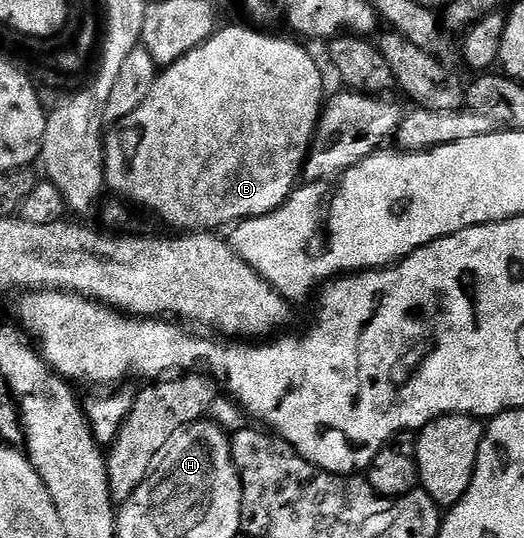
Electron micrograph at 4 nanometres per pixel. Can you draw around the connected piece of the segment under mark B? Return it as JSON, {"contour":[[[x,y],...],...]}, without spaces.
{"contour":[[[227,27],[224,29],[216,30],[215,34],[210,35],[201,45],[197,45],[197,49],[193,49],[189,53],[185,53],[185,57],[178,59],[176,63],[169,64],[168,67],[162,68],[155,76],[155,84],[153,89],[149,89],[149,97],[145,97],[145,101],[141,101],[141,105],[137,105],[137,109],[133,109],[133,113],[129,113],[129,117],[119,120],[106,132],[105,142],[103,145],[103,173],[105,176],[105,183],[108,188],[111,187],[116,191],[119,196],[124,200],[132,199],[139,207],[144,207],[147,211],[152,211],[157,218],[163,223],[168,223],[169,226],[175,227],[171,229],[178,229],[183,233],[207,233],[212,229],[219,229],[215,227],[223,227],[228,225],[234,225],[244,219],[255,219],[258,215],[268,215],[269,212],[277,210],[283,203],[287,202],[287,198],[291,196],[291,192],[295,190],[297,184],[301,179],[301,172],[303,164],[307,162],[307,152],[311,150],[311,138],[315,135],[315,126],[319,123],[319,117],[323,114],[325,106],[325,94],[323,95],[323,75],[319,72],[319,67],[315,64],[315,59],[302,47],[302,42],[291,39],[278,39],[275,35],[266,35],[263,29],[256,29],[251,27]]]}

